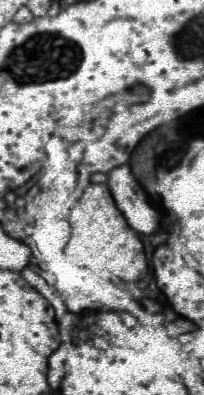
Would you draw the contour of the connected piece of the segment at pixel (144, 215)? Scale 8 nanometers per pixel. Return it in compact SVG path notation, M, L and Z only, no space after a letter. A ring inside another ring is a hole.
M117 167L109 175L109 189L111 195L119 207L119 211L125 215L127 223L141 235L151 235L159 229L159 217L157 211L147 203L147 193L143 187L135 181L129 167Z

